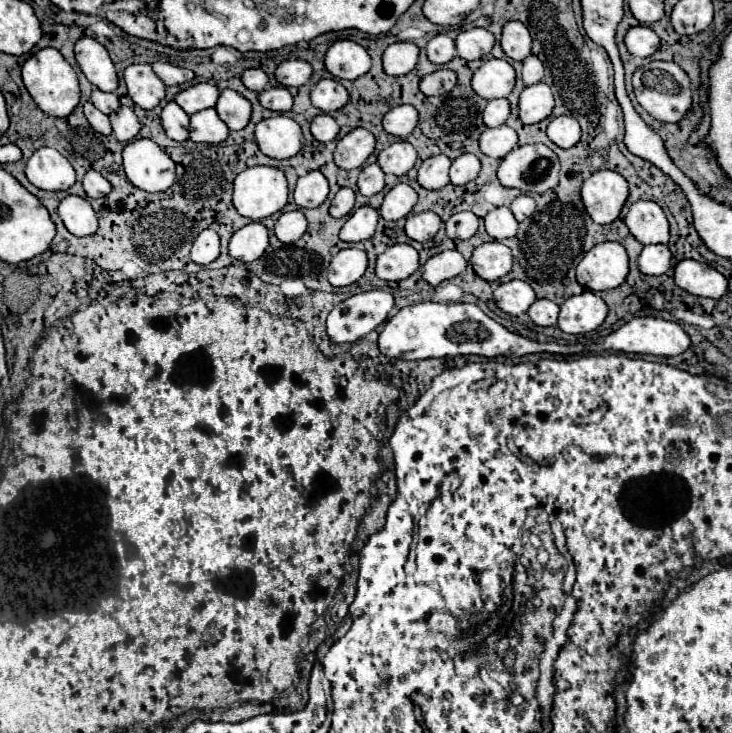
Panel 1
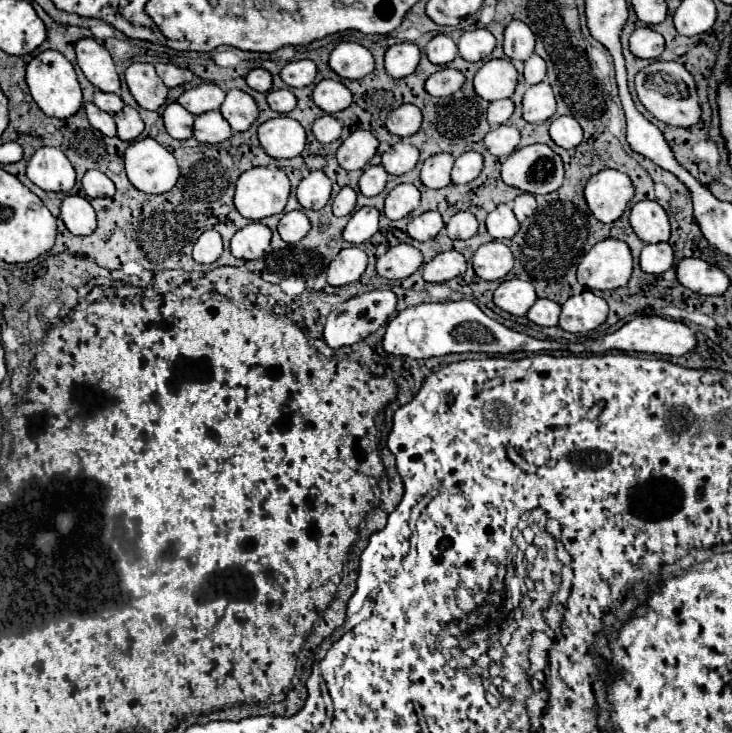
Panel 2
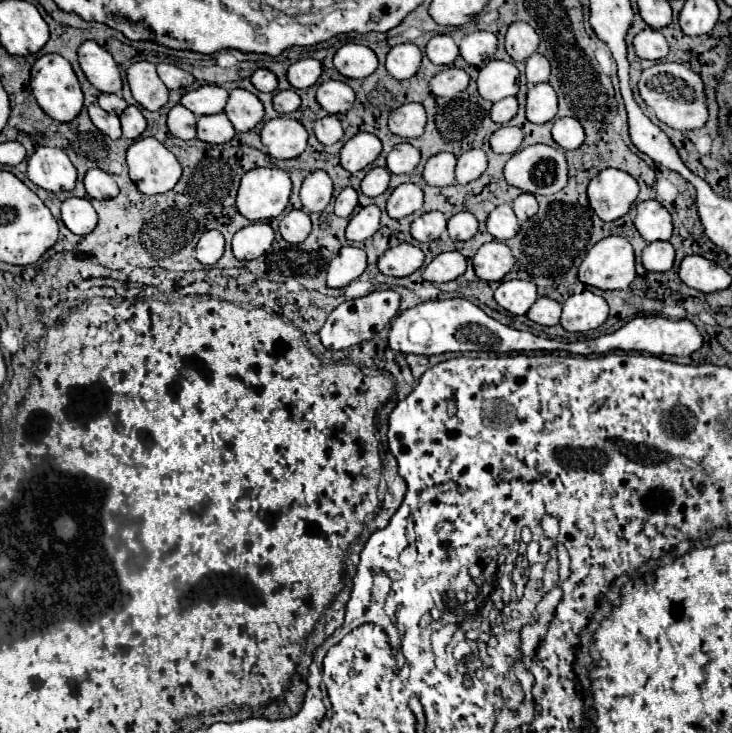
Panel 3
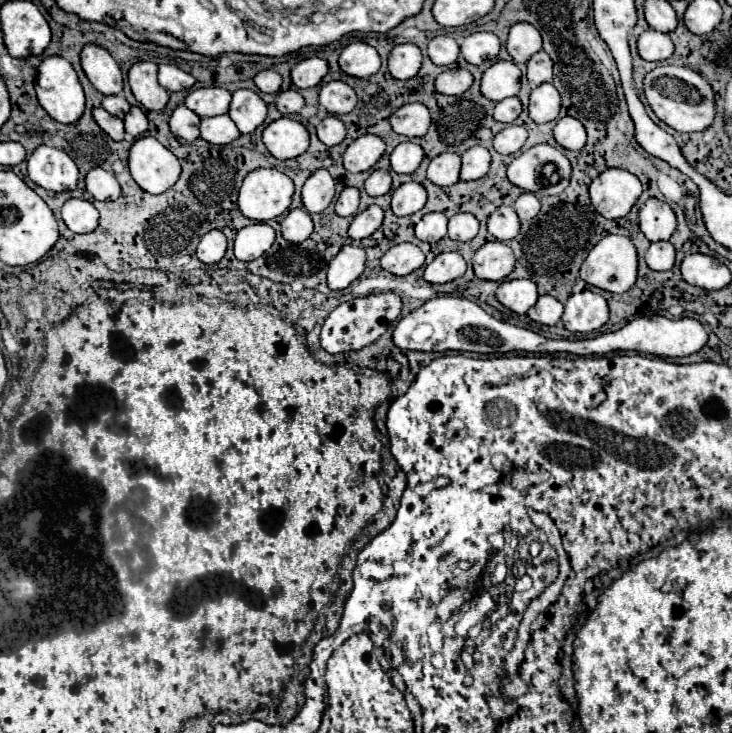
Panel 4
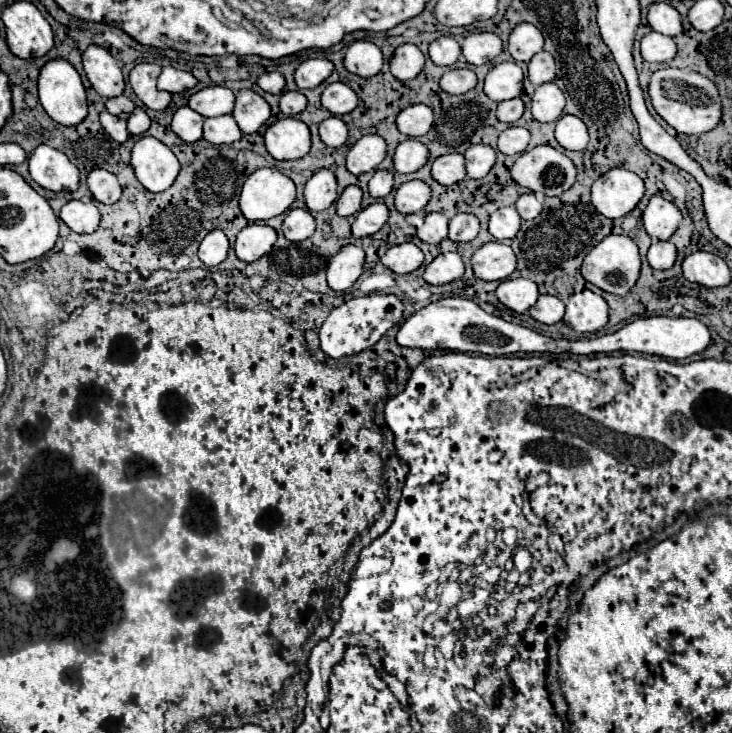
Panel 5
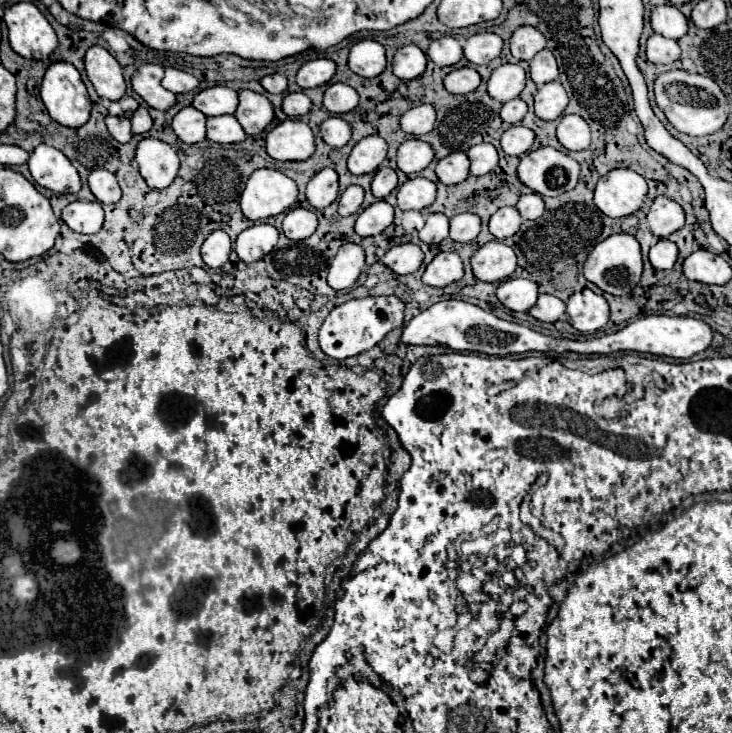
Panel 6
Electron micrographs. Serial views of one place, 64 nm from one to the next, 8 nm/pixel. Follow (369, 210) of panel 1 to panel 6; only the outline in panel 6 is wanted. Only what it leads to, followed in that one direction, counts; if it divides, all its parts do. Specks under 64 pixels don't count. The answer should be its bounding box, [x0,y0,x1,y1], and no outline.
[354,200,394,236]

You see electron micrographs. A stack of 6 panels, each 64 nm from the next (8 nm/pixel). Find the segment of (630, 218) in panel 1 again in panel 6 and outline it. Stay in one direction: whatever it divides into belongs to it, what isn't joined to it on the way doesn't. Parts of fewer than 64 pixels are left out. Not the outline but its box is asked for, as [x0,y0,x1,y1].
[646,196,686,238]

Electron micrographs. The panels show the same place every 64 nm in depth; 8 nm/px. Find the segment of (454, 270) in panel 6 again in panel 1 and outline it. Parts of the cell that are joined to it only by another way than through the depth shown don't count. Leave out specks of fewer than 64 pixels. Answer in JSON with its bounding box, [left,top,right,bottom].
[422,250,466,286]

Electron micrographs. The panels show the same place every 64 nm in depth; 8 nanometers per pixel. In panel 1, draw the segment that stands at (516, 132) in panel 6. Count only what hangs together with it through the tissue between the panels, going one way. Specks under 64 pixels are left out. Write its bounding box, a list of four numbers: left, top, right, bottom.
[480,124,518,158]

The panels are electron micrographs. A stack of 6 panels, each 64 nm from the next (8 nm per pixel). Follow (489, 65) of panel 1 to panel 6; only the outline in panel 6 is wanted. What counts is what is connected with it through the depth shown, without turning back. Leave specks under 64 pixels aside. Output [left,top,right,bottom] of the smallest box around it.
[488,64,526,102]

